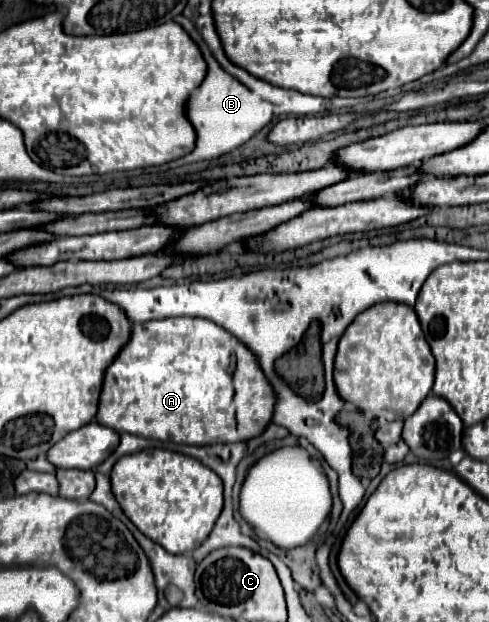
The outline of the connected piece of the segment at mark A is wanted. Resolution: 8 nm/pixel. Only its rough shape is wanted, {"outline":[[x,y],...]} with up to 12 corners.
{"outline":[[208,319],[138,323],[96,421],[158,441],[246,443],[276,393]]}

